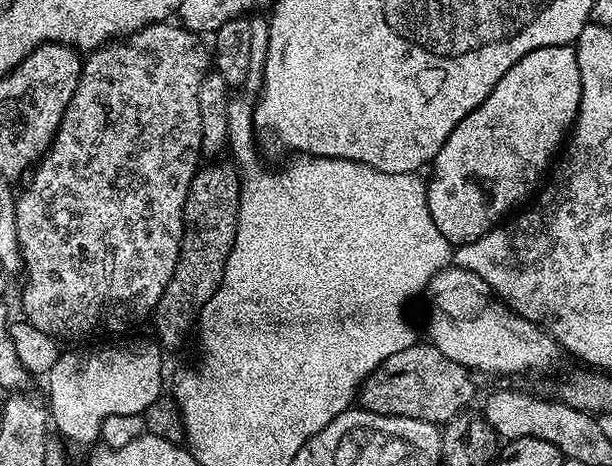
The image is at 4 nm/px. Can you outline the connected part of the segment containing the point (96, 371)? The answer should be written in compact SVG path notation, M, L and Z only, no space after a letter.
M156 340L133 341L130 345L109 345L106 349L77 349L74 353L62 352L61 357L51 367L47 374L49 381L49 401L47 397L47 412L51 418L51 425L57 429L73 445L98 444L103 427L103 419L113 415L144 414L151 403L155 403L163 396L161 389L161 356L163 350Z

